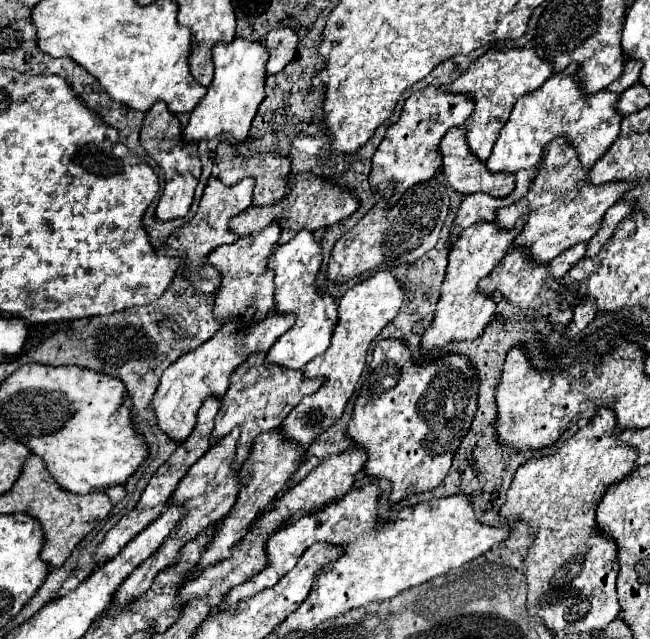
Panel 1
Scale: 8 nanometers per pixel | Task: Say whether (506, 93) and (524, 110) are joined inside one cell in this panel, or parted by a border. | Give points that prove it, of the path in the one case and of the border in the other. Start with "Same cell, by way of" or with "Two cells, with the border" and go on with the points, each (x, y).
Two cells, with the border (485, 161), (492, 155), (494, 144), (496, 144), (496, 140), (500, 137), (502, 128), (508, 122), (516, 102), (528, 92), (540, 88), (555, 73)

